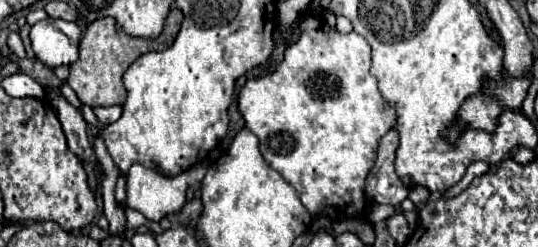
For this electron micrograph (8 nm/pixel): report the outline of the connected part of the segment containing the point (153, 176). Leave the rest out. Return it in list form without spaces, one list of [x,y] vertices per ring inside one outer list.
[[[134,164],[128,170],[128,184],[126,184],[126,194],[128,194],[128,208],[138,210],[140,214],[144,214],[148,220],[162,220],[168,214],[176,214],[182,210],[182,206],[186,204],[186,192],[204,178],[206,174],[206,166],[198,164],[178,176],[162,176],[160,172],[154,172],[150,168],[144,168],[142,164]]]

